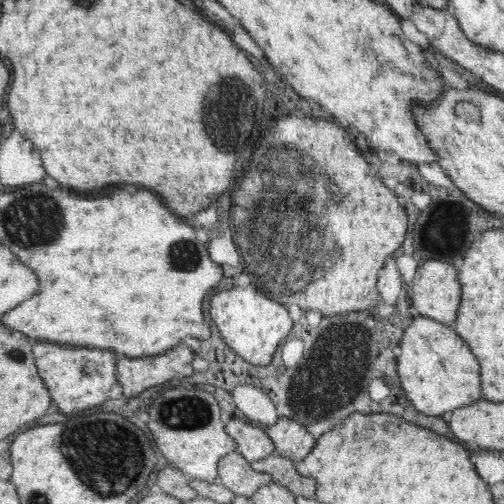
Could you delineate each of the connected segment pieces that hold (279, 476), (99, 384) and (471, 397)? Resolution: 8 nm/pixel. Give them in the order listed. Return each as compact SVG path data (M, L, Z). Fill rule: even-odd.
M273 454L270 458L262 460L260 464L268 466L272 481L284 486L292 495L309 499L315 498L316 480L311 477L301 476L292 460L281 455L278 455L278 458L274 458Z
M31 341L32 353L38 367L38 375L50 390L52 400L58 404L60 412L80 412L94 408L108 400L108 389L114 382L116 354L112 350L93 349L88 347L69 347L50 341Z
M421 315L414 317L404 332L400 352L397 374L407 398L418 412L437 417L482 399L478 360L453 327Z

